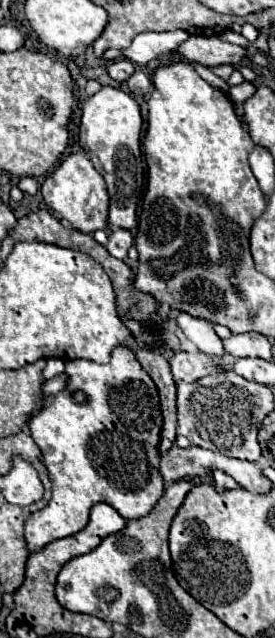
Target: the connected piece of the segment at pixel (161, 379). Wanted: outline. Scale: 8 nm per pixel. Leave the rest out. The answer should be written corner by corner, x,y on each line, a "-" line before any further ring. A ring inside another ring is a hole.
141,346
141,350
137,352
137,360
141,362
141,366
147,370
147,374
153,378
153,382
159,388
161,410
163,410
163,418
165,418
165,424
161,430
161,444
159,444
159,452
163,454
173,446
175,430
177,430
175,380
173,380
173,374
169,370
169,360
163,354

